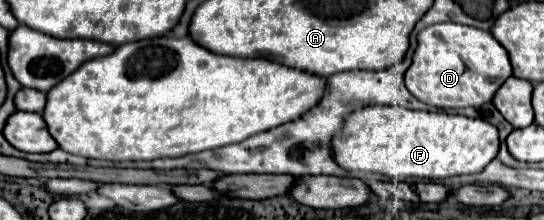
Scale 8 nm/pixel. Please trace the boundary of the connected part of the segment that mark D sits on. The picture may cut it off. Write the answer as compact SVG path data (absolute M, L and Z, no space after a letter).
M454 22L432 24L418 32L418 46L412 64L406 70L406 88L418 100L434 108L464 108L490 102L500 84L512 76L508 52L494 40L490 32L462 26Z

